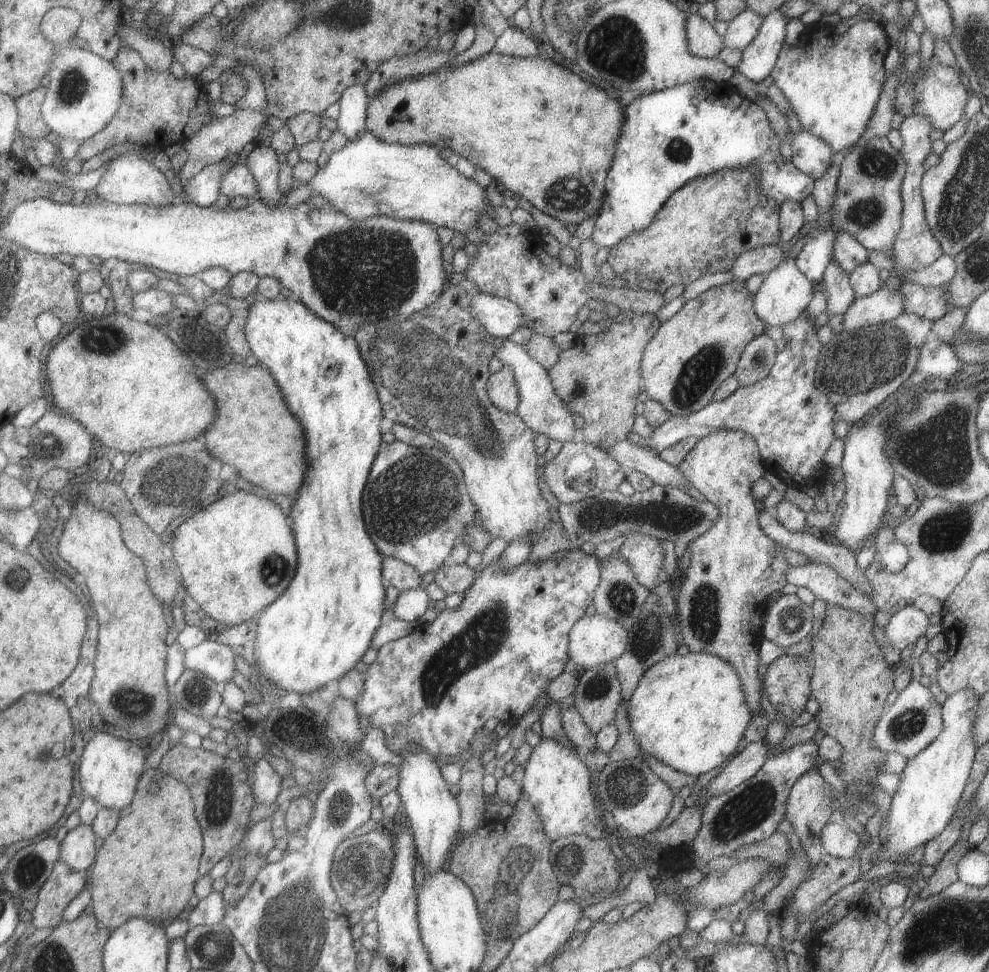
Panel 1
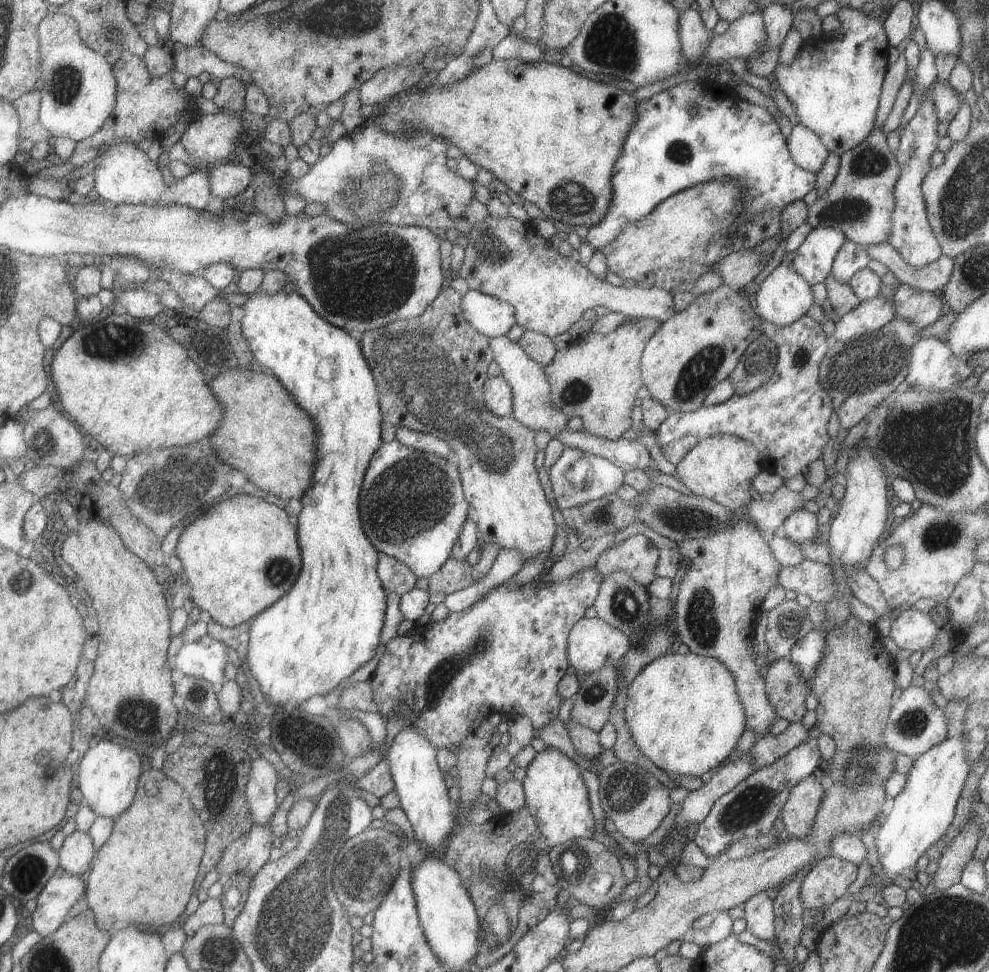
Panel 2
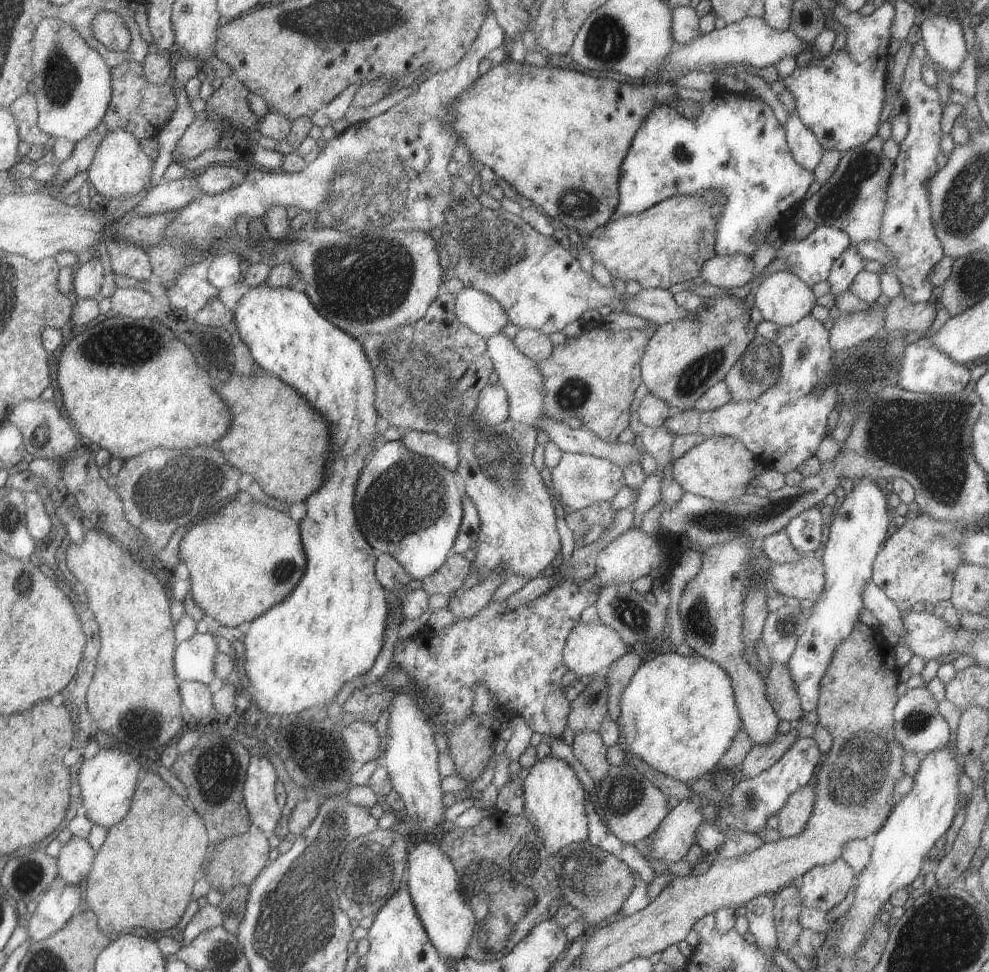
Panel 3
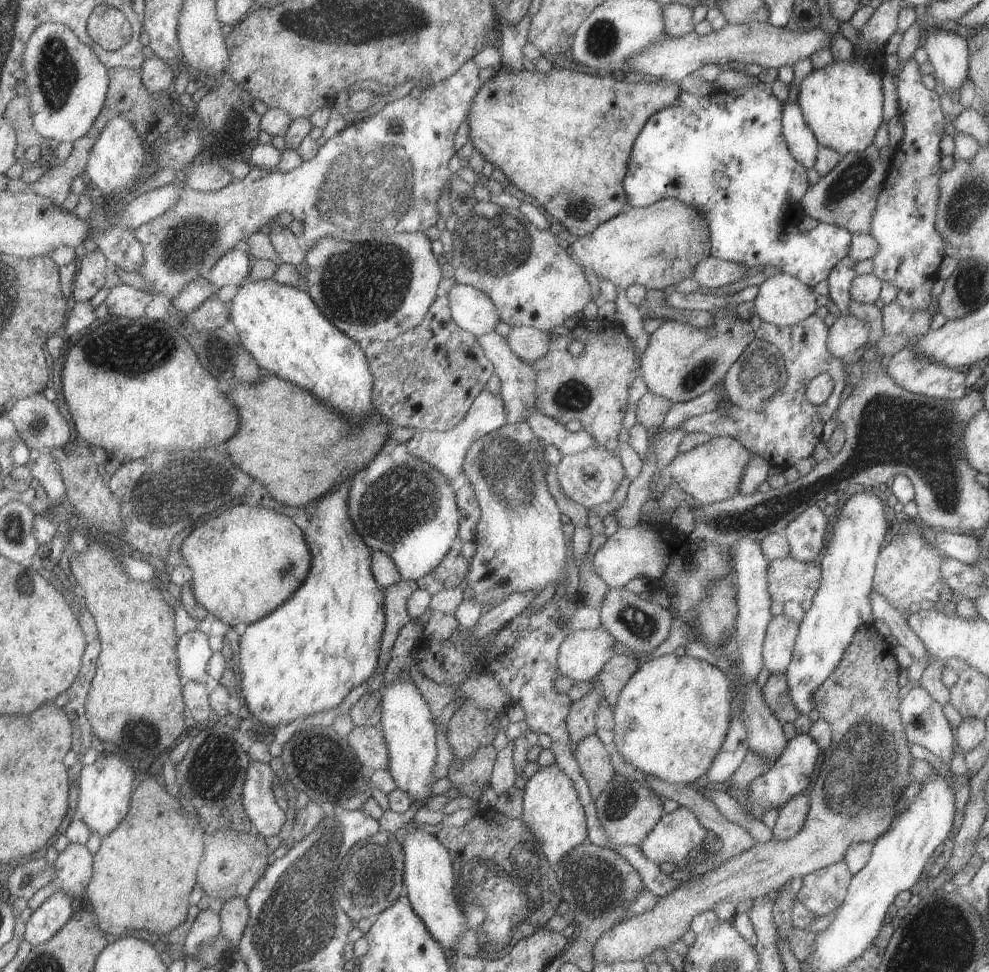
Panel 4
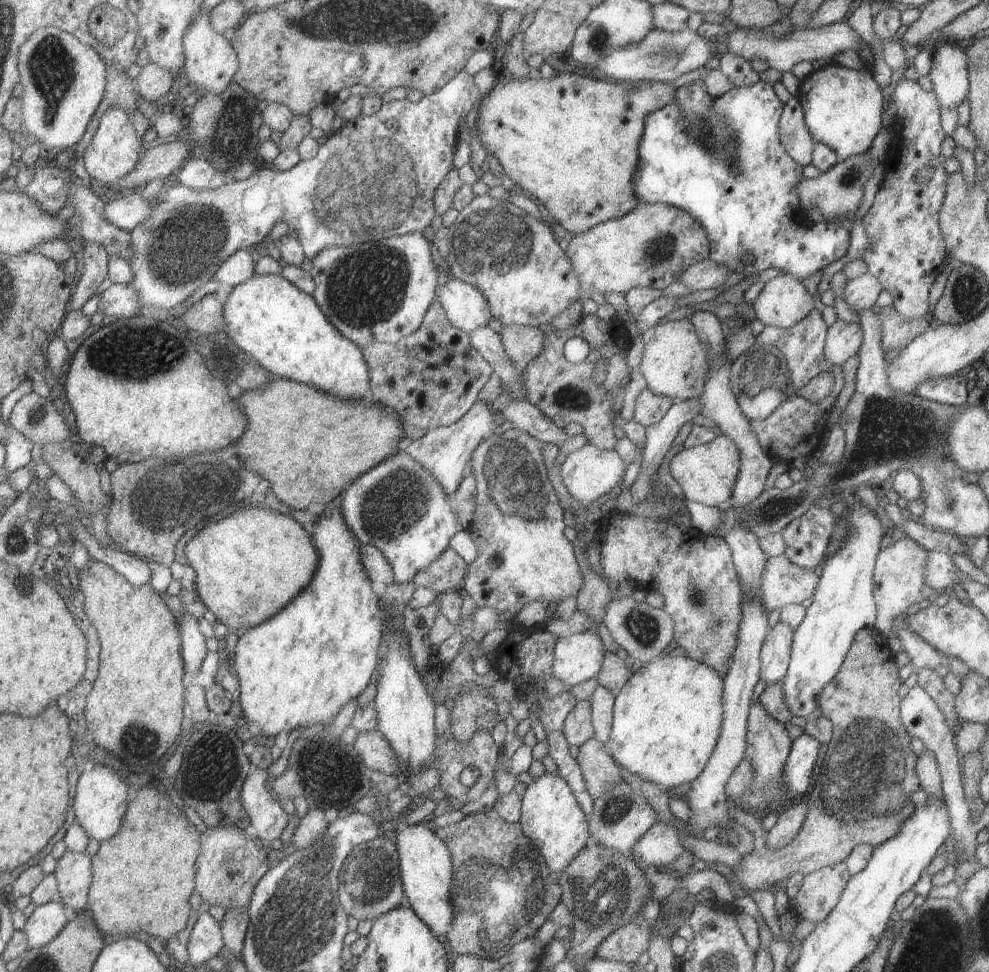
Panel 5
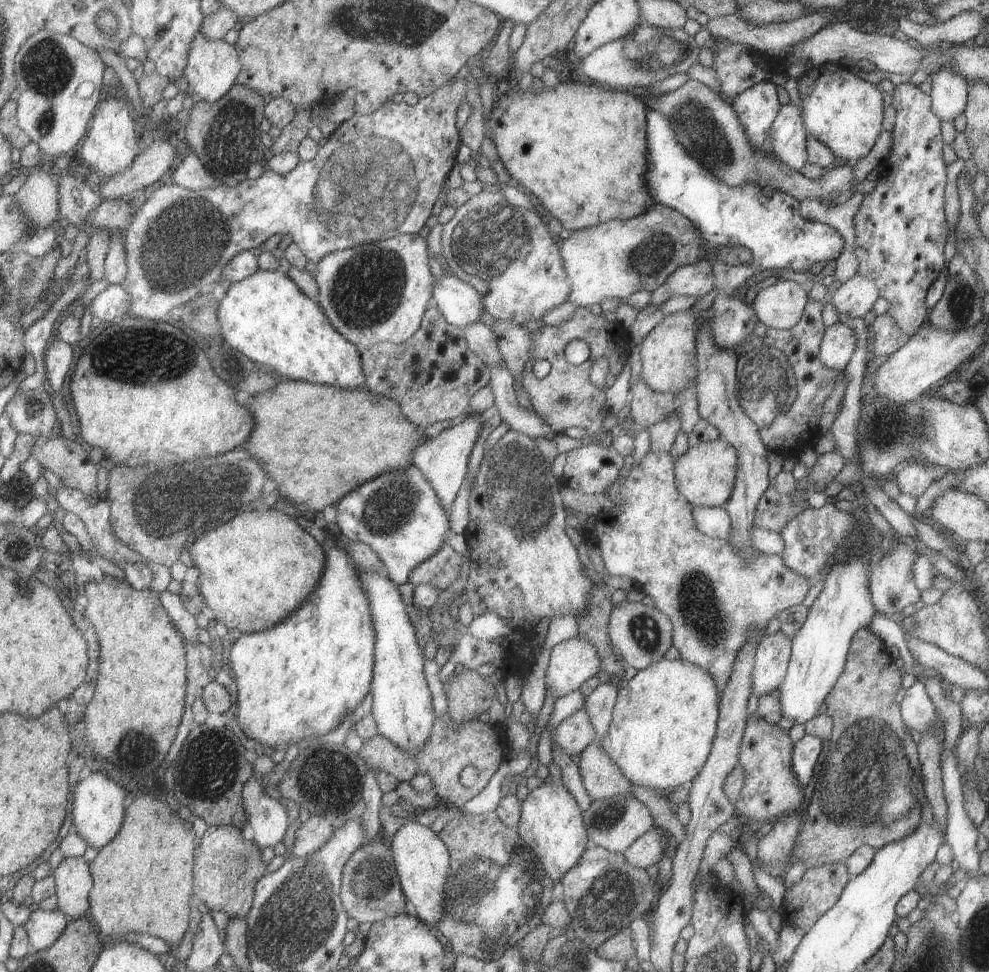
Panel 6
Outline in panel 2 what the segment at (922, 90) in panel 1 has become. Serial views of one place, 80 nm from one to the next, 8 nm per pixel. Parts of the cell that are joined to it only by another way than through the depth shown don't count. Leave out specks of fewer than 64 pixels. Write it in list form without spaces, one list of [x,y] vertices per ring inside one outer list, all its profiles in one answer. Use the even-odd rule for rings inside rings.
[[[937,78],[928,86],[928,95],[932,100],[938,122],[949,124],[962,105],[963,96],[947,81],[939,82]]]

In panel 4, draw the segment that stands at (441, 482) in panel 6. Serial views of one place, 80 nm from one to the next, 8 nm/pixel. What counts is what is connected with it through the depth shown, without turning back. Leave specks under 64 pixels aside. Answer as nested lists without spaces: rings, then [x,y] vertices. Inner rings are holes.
[[[484,389],[473,400],[465,416],[453,428],[439,432],[415,431],[404,445],[409,454],[436,468],[451,484],[455,476],[462,472],[462,462],[464,456],[468,454],[469,444],[473,444],[473,440],[478,440],[481,436],[488,435],[489,432],[496,431],[497,428],[505,425],[505,415],[501,396],[499,394],[489,394]]]

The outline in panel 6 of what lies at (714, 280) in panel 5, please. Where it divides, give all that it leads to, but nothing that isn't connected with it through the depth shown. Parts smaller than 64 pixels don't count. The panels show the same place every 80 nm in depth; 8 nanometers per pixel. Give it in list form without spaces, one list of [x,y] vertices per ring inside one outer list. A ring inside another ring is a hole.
[[[707,260],[693,262],[686,266],[675,268],[667,278],[665,278],[666,293],[669,296],[689,296],[702,297],[713,289],[713,265]]]

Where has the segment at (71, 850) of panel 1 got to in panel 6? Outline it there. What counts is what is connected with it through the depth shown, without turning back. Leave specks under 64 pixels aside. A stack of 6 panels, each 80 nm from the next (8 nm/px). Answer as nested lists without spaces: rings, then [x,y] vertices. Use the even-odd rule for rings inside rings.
[[[64,858],[54,871],[58,908],[70,920],[88,916],[90,894],[94,888],[94,878],[90,864],[81,858]]]

